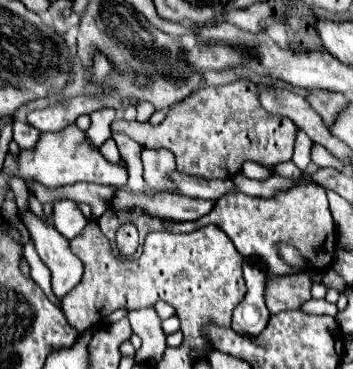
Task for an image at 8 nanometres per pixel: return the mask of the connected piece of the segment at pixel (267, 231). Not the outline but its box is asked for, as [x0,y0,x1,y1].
[161,173,335,275]

